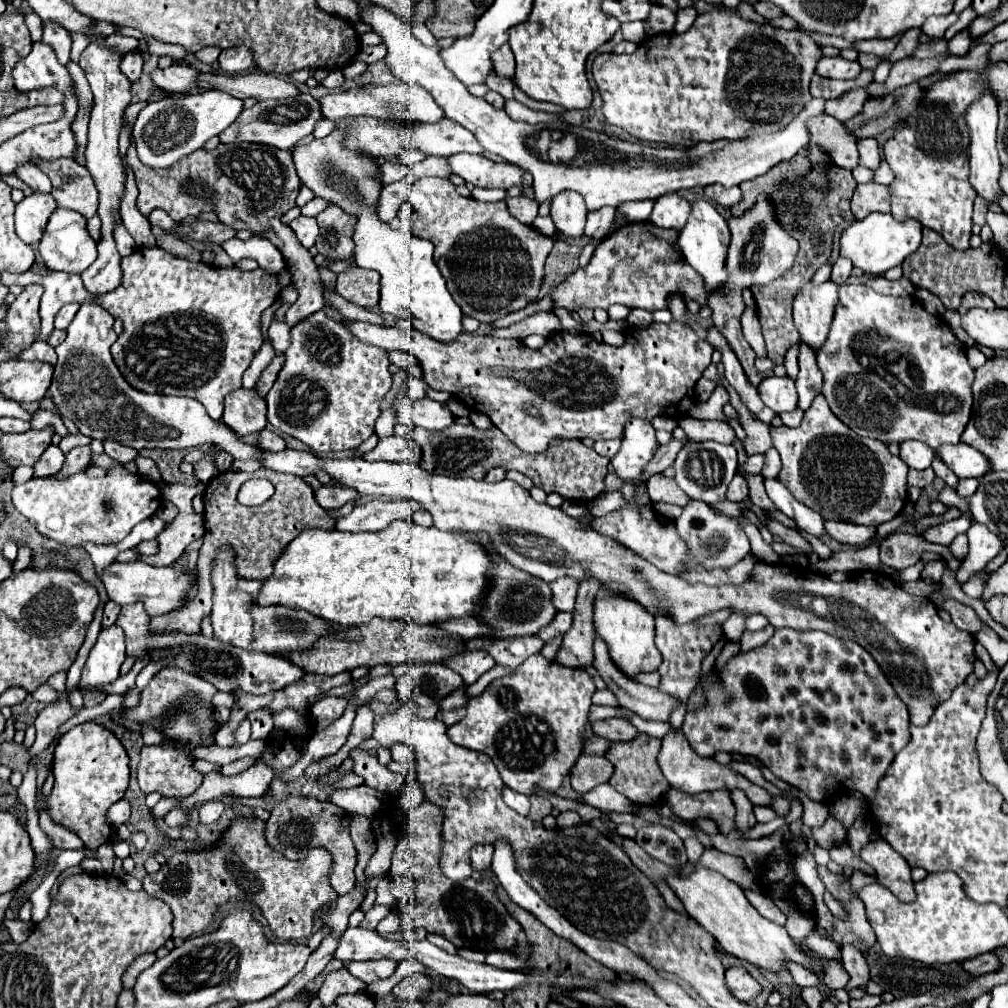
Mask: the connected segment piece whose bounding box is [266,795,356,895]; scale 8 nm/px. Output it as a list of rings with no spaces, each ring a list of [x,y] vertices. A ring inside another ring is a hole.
[[[288,795],[284,801],[270,799],[270,819],[266,821],[266,839],[288,859],[304,859],[306,851],[312,847],[326,847],[334,857],[334,871],[330,875],[330,885],[338,895],[344,895],[356,887],[354,867],[356,867],[356,849],[350,839],[350,813],[340,809],[330,801],[318,801],[314,797]]]

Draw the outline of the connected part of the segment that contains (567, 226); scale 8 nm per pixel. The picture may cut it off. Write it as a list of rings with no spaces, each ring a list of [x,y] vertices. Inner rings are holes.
[[[562,191],[552,199],[550,217],[558,231],[570,237],[580,237],[584,233],[586,223],[586,205],[580,193],[576,191]]]

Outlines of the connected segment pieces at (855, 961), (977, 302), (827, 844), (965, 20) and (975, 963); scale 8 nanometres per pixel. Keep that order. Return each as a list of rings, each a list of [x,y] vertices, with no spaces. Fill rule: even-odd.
[[[844,945],[842,947],[842,965],[844,969],[850,973],[850,983],[848,983],[848,991],[854,987],[862,987],[866,985],[868,977],[868,965],[866,959],[862,957],[862,953],[854,947],[854,945]]]
[[[966,293],[964,299],[962,299],[962,305],[960,305],[960,315],[966,315],[970,309],[974,307],[982,307],[982,309],[996,309],[994,301],[988,297],[988,295],[980,295],[980,293]]]
[[[828,815],[826,823],[822,827],[814,827],[812,829],[812,837],[814,837],[814,841],[822,849],[830,851],[830,849],[834,849],[834,847],[838,847],[838,845],[844,843],[844,839],[846,839],[846,827],[838,819],[834,819],[832,815]]]
[[[970,7],[964,9],[964,11],[958,15],[958,21],[956,21],[952,27],[948,27],[948,31],[946,31],[946,41],[950,41],[956,33],[960,33],[964,27],[968,27],[974,17],[976,17],[976,13],[974,13]]]
[[[990,951],[990,953],[984,953],[984,955],[978,955],[976,959],[968,959],[962,963],[962,967],[966,971],[970,971],[972,975],[984,975],[984,973],[994,973],[1002,967],[1002,961],[1000,961],[1000,955]]]

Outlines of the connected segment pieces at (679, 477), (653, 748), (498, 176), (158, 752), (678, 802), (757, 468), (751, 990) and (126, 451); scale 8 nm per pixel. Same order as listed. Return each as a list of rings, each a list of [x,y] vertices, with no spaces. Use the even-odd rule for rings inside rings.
[[[712,441],[688,443],[680,449],[674,467],[676,467],[676,481],[692,499],[704,499],[706,503],[720,503],[726,501],[728,485],[738,471],[736,449],[732,445],[722,445]]]
[[[640,735],[632,743],[612,743],[612,749],[608,749],[606,759],[614,765],[614,775],[610,779],[610,785],[626,795],[632,803],[638,805],[656,805],[664,799],[664,793],[670,789],[668,781],[664,779],[660,765],[658,765],[658,753],[660,753],[660,739]]]
[[[456,153],[446,157],[452,173],[476,187],[502,187],[510,189],[522,183],[522,169],[516,165],[498,165],[482,155]]]
[[[166,745],[142,747],[138,783],[144,793],[160,791],[164,797],[186,797],[202,785],[202,773],[192,767],[190,753],[178,753]]]
[[[671,788],[665,794],[665,802],[681,819],[690,821],[698,817],[710,817],[720,825],[722,833],[734,829],[734,803],[726,789],[690,796]]]
[[[750,455],[748,461],[746,461],[746,465],[744,465],[744,469],[748,473],[760,473],[762,467],[764,467],[764,461],[766,461],[764,455]]]
[[[730,967],[726,971],[726,983],[728,983],[728,989],[740,1001],[750,1001],[754,995],[760,993],[758,981],[754,981],[752,975],[744,967]]]
[[[104,441],[104,453],[116,461],[122,461],[122,463],[128,463],[128,461],[134,461],[138,457],[138,451],[132,449],[132,447],[124,447],[116,441]]]

